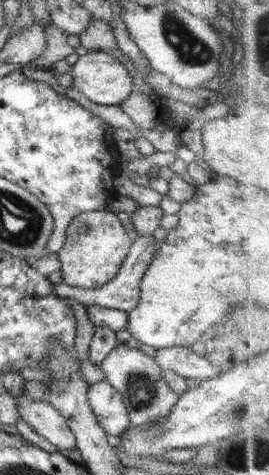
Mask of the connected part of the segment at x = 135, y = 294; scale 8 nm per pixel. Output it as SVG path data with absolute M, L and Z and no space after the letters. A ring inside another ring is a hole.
M152 234L146 236L136 236L132 243L129 253L122 261L118 274L102 286L93 288L92 290L84 290L76 286L70 286L66 283L53 284L53 291L60 297L72 298L78 300L84 306L86 305L98 305L104 308L111 308L114 310L121 310L129 313L130 310L137 307L139 300L141 299L141 284L143 274L149 265L149 262L153 259L154 250L156 250L156 240Z

